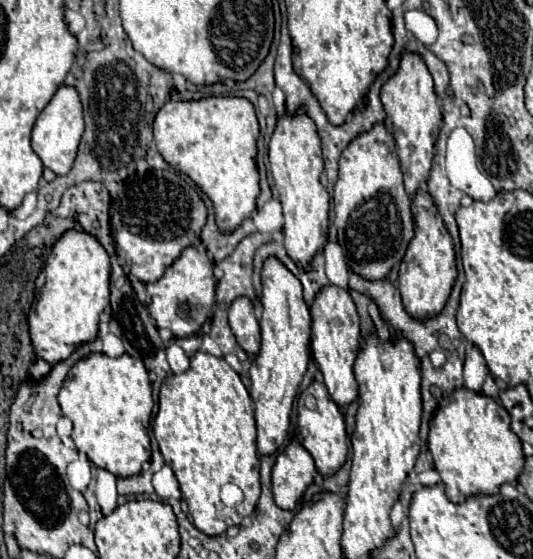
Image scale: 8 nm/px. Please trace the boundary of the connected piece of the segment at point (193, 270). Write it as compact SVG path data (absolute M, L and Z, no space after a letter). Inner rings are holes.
M188 246L180 258L164 272L164 276L152 284L146 284L146 306L150 316L156 320L158 328L170 330L176 338L186 338L196 334L214 306L214 262L206 252Z

